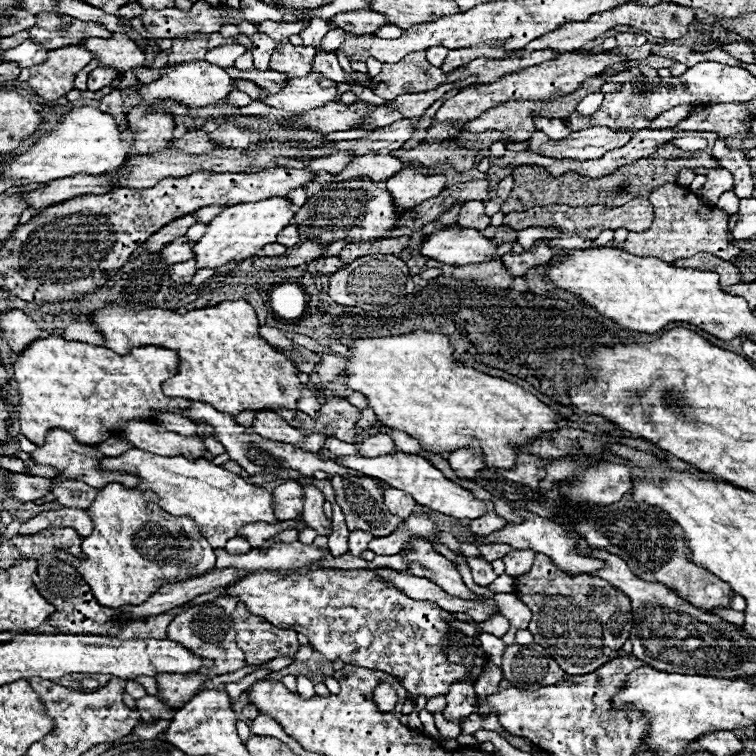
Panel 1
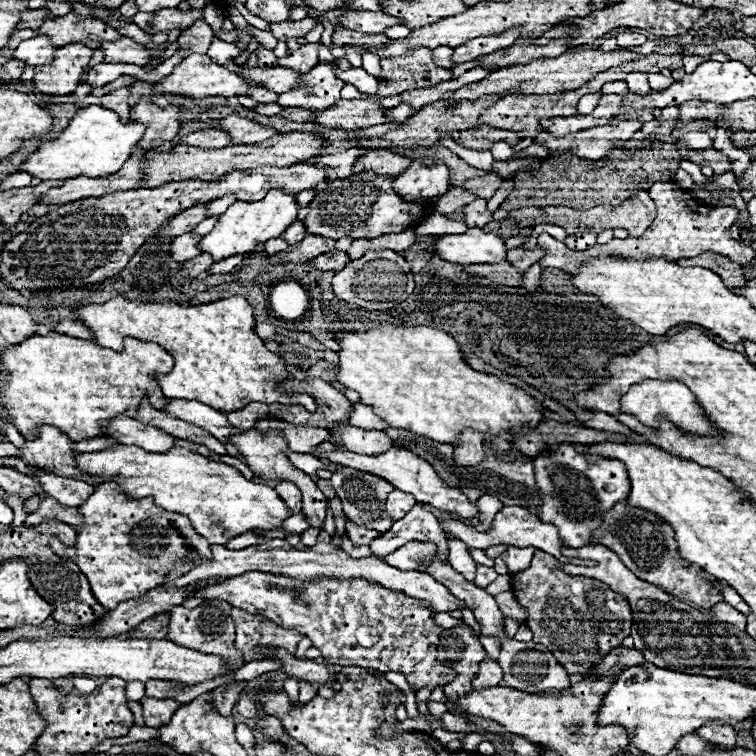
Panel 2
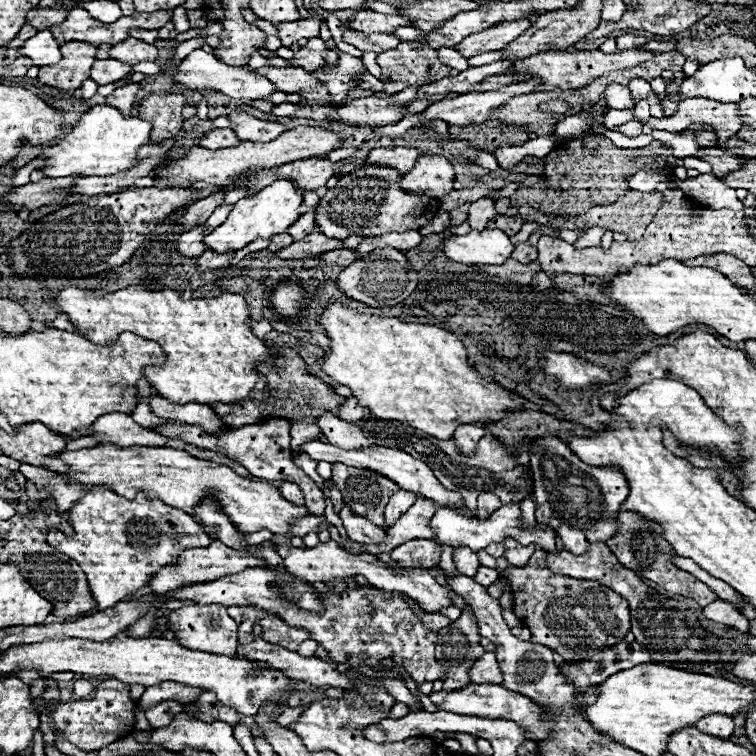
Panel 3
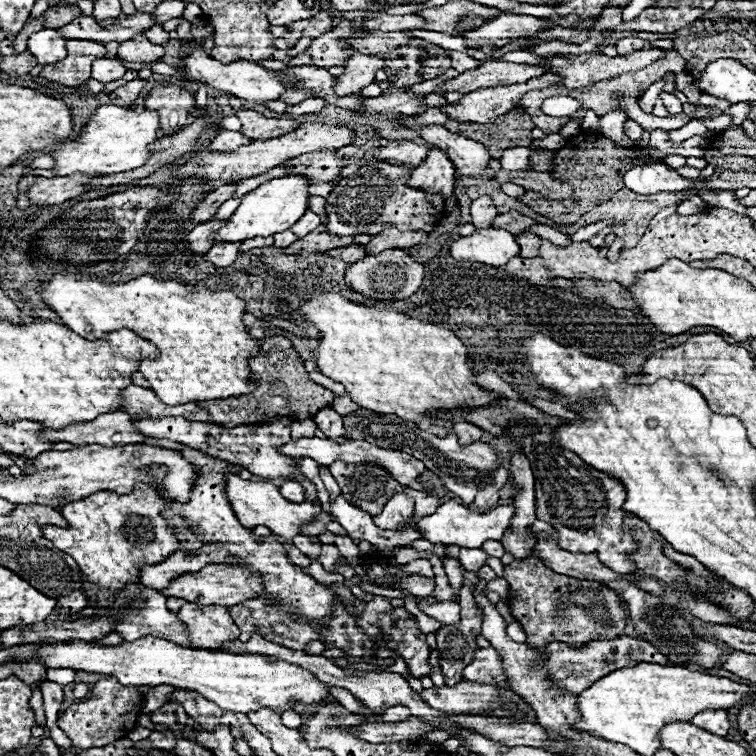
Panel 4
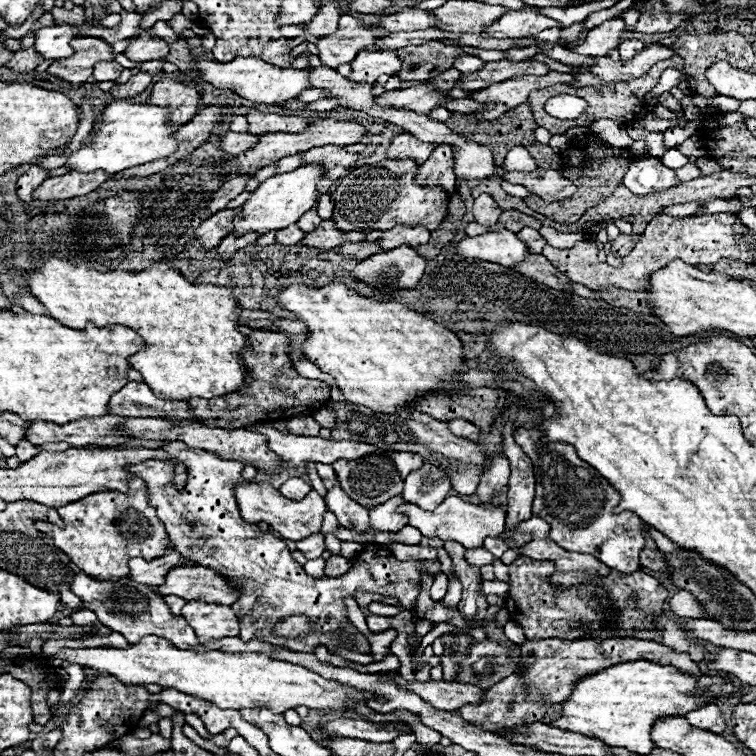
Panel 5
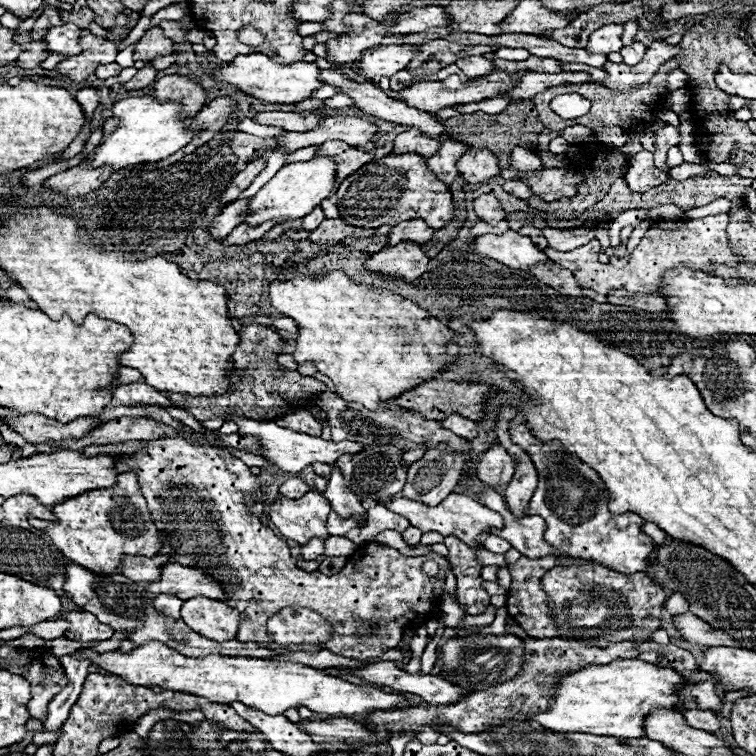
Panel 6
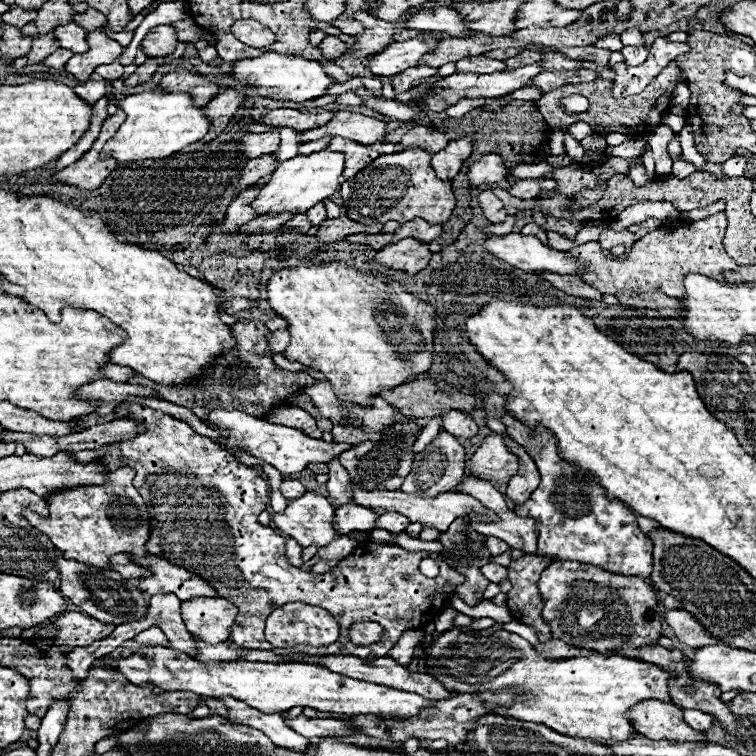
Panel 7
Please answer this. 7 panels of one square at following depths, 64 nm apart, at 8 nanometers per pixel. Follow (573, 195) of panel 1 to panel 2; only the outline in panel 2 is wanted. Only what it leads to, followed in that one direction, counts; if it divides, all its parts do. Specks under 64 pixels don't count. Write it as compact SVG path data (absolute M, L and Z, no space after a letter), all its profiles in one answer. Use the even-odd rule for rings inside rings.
M654 142L650 150L636 152L636 156L626 156L620 148L608 152L608 164L600 170L590 168L590 160L580 160L574 156L560 156L560 158L550 158L540 164L540 168L530 170L530 172L516 172L512 176L514 180L514 192L502 202L504 210L516 210L516 208L528 208L528 206L568 206L568 208L578 208L578 210L588 210L600 204L606 206L618 206L628 196L634 196L640 190L648 190L650 184L654 182L672 182L676 178L676 172L680 168L680 162L688 160L698 166L712 166L716 174L732 170L730 162L726 156L722 156L718 150L708 148L708 150L694 150L690 156L682 158L678 148L668 142Z

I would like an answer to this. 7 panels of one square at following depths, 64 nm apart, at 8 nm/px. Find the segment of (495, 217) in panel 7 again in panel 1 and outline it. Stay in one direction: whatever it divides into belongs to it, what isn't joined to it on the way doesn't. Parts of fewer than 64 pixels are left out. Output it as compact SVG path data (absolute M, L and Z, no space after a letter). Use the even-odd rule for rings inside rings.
M472 200L472 202L464 202L460 206L460 212L458 212L458 220L456 220L460 226L466 226L466 228L488 228L490 226L490 218L484 214L484 204L480 200Z

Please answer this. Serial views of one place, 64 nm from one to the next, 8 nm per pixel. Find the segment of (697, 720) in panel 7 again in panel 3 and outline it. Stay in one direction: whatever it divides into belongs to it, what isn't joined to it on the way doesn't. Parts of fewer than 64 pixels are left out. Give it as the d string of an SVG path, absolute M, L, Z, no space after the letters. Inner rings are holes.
M712 714L712 716L698 720L696 728L700 728L700 732L708 732L708 736L720 736L720 740L730 740L734 732L734 722L728 716Z

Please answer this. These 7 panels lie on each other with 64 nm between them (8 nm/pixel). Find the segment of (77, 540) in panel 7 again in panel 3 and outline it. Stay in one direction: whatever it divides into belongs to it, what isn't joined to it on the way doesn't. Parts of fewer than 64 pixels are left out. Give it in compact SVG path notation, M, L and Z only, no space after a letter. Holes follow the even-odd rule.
M92 488L78 504L74 504L70 508L70 524L74 526L74 536L64 536L62 532L50 530L46 540L58 552L66 554L68 558L80 564L80 568L88 576L92 596L96 598L100 610L112 608L122 598L132 596L136 590L148 586L152 576L160 568L174 564L180 552L184 550L184 536L196 534L196 548L206 548L210 544L210 538L204 532L200 532L198 524L186 512L164 506L160 500L150 500L144 494L138 494L134 500L124 500L124 496L116 496L116 492L112 492L110 488Z

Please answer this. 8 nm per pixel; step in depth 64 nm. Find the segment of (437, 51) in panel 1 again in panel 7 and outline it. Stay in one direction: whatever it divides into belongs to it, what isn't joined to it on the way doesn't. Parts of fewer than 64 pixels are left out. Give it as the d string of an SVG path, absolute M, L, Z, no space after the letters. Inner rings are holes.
M468 56L468 58L462 58L456 62L456 70L458 72L476 72L476 74L490 74L490 72L496 72L496 70L504 70L504 62L500 60L492 60L492 58L486 58L486 56Z

